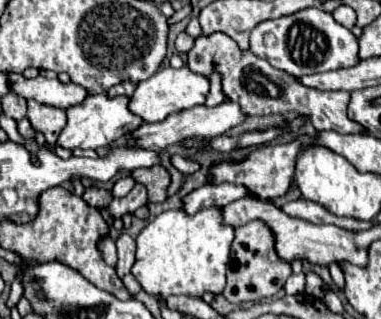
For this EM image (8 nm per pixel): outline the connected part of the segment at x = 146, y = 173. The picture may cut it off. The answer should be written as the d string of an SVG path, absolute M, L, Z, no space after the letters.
M159 165L159 167L143 167L133 171L133 179L137 183L143 183L147 187L149 201L163 201L165 199L165 189L169 185L169 173Z

